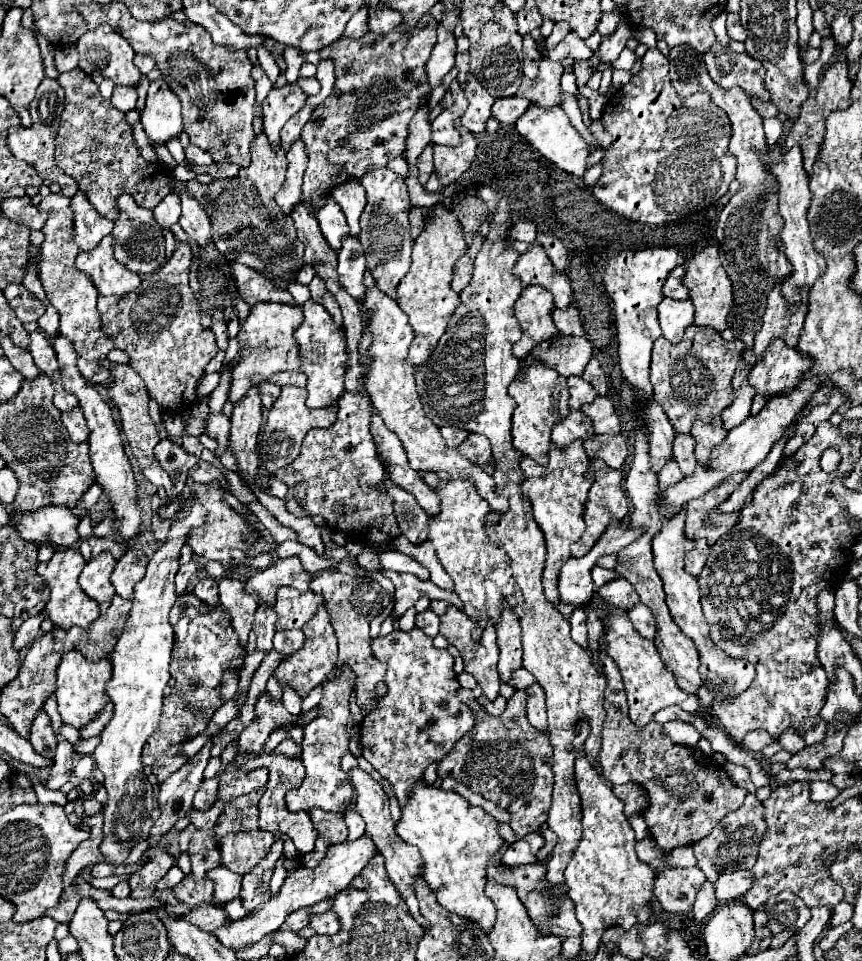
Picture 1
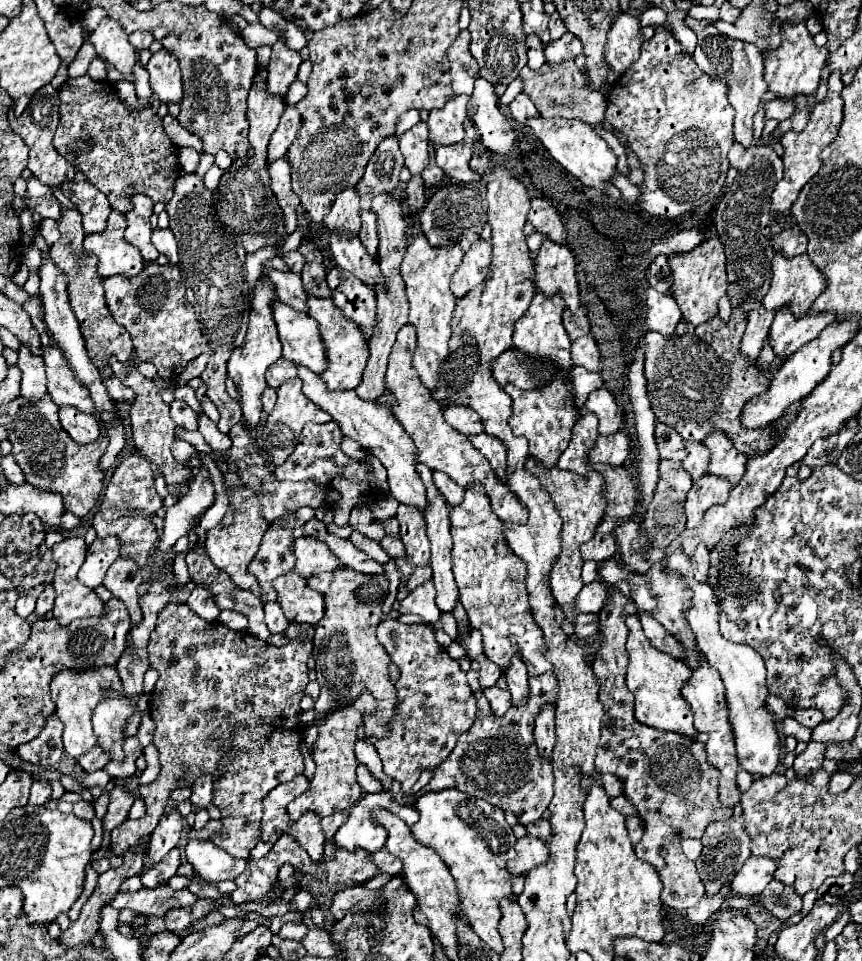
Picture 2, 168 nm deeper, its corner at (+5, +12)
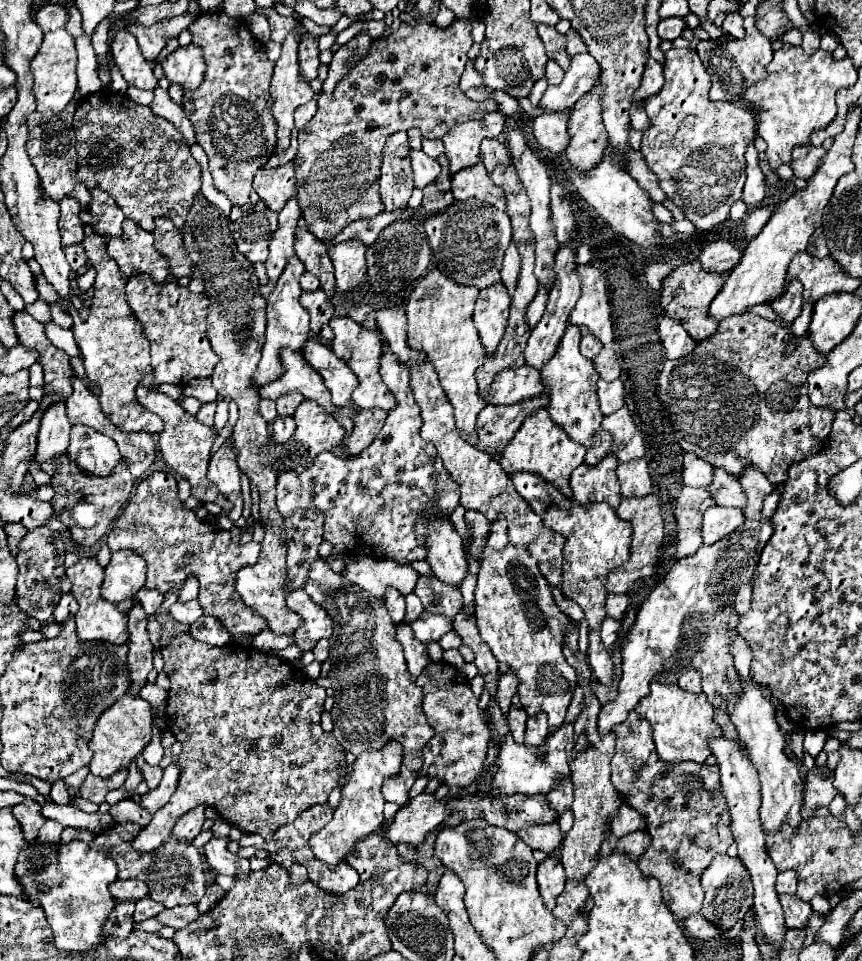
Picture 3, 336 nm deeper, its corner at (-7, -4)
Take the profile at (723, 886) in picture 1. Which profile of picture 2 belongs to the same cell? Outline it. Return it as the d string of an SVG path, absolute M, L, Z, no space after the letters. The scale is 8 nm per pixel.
M757 856L747 858L741 870L737 872L737 876L729 884L731 894L759 896L763 888L773 880L773 872L775 872L775 864L771 860Z

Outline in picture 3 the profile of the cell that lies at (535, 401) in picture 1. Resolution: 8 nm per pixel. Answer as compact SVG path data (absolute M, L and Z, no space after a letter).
M537 410L533 416L529 416L529 420L525 420L521 424L521 428L517 430L515 438L507 444L507 448L503 450L503 456L499 460L503 472L507 476L515 474L515 472L531 472L541 476L545 482L551 482L563 496L571 496L571 488L569 488L569 476L571 472L583 464L585 458L585 446L573 442L563 430L561 426L557 426L547 410Z

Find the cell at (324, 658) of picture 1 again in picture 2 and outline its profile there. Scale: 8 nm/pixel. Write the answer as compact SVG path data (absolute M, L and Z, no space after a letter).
M169 602L157 618L157 626L151 632L149 642L149 664L159 672L159 680L151 694L151 718L155 722L153 732L153 744L159 750L159 762L161 772L155 778L153 784L139 786L139 796L147 806L147 814L139 820L125 820L111 832L111 852L117 856L123 856L125 850L129 850L141 836L151 834L161 816L163 808L167 806L169 792L177 788L177 780L181 776L181 768L189 766L191 778L185 778L185 786L193 784L195 774L215 774L217 760L231 750L243 750L237 760L233 760L225 772L221 774L219 784L215 784L215 796L213 804L221 810L221 824L223 828L213 834L211 842L229 852L231 856L249 860L251 850L259 842L259 822L263 814L261 800L263 796L273 790L277 784L283 784L285 780L291 780L293 776L303 772L303 758L297 750L299 742L303 740L303 726L297 720L297 712L301 698L305 696L305 686L309 684L307 676L307 660L313 652L313 640L307 638L305 642L299 642L297 638L289 640L283 646L271 646L263 640L245 640L247 632L229 630L227 626L219 622L207 622L199 618L187 604Z

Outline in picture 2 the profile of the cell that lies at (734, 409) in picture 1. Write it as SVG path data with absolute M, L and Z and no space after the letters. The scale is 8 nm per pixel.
M763 306L749 312L749 322L747 322L747 330L743 334L741 340L741 354L749 360L749 364L755 364L755 360L759 358L759 352L763 348L763 342L769 334L769 324L773 322L775 312L765 310Z

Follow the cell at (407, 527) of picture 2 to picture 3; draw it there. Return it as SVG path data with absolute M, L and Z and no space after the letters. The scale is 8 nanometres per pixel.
M421 576L417 582L417 592L425 610L433 614L443 614L449 622L455 622L455 616L461 612L463 596L457 588L441 584L435 576Z

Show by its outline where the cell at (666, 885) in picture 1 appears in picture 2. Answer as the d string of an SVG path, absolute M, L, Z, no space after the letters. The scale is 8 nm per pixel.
M613 584L607 586L607 600L599 612L601 646L591 662L601 684L599 700L605 708L595 770L597 774L615 774L623 780L623 796L633 802L645 826L643 838L635 846L635 854L657 870L663 882L661 902L669 908L691 908L703 898L705 888L695 862L687 860L679 840L701 838L709 822L729 820L733 816L733 808L721 806L719 802L719 770L707 762L705 744L677 732L649 728L635 720L633 694L625 684L625 636L629 630L623 620L625 614L633 612L637 612L635 602Z

